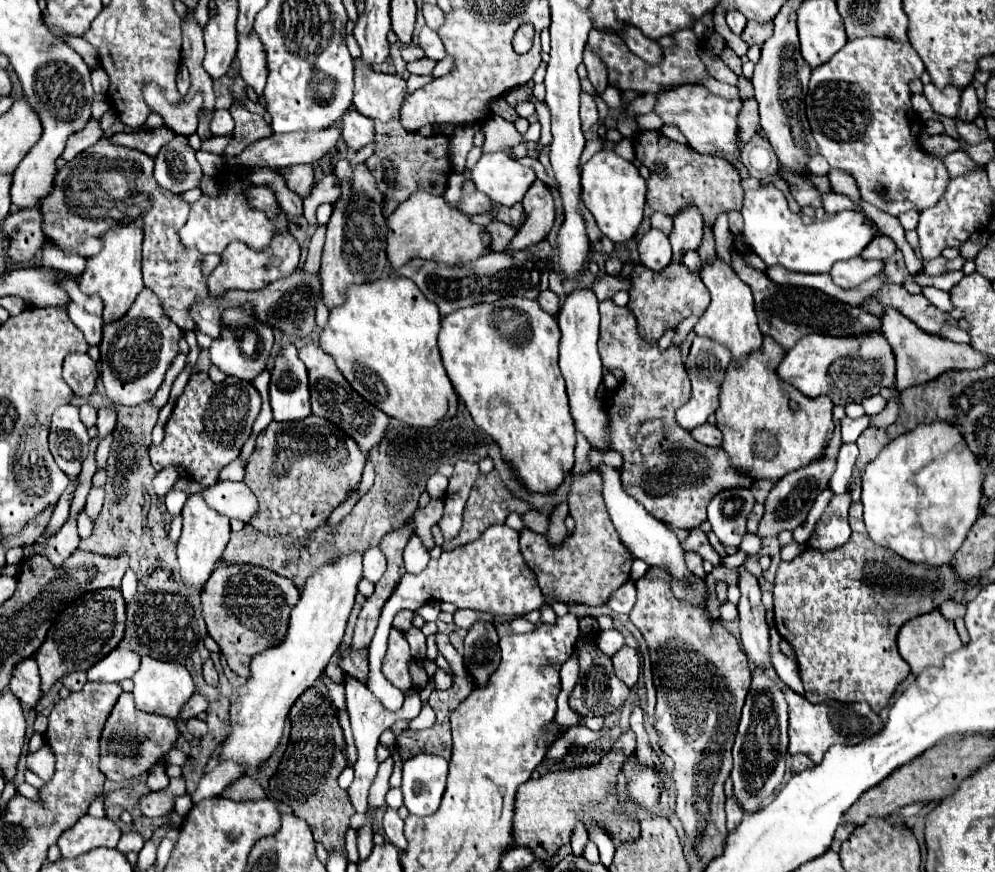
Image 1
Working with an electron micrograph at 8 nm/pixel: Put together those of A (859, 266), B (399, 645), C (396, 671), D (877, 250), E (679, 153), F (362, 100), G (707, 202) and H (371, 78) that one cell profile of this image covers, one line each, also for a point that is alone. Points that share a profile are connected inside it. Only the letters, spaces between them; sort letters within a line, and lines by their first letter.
A
B C
D
E G
F H

